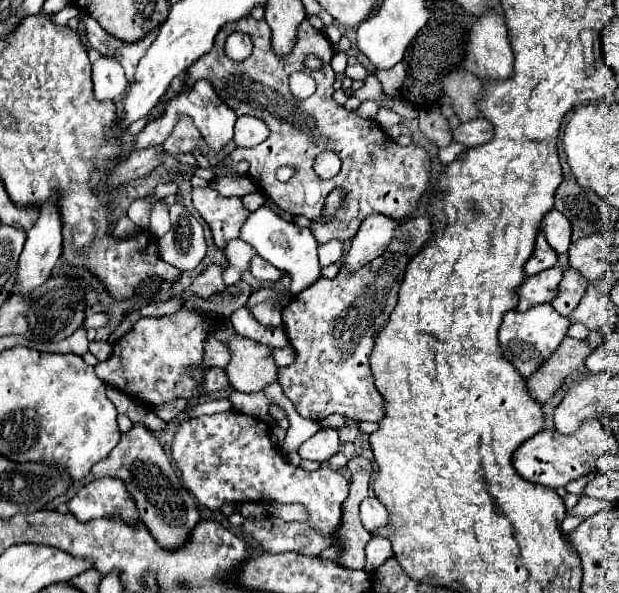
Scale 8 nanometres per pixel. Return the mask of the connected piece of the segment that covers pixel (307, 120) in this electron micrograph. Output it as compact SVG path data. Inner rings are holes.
M243 16L241 20L237 22L229 22L225 24L219 34L215 36L215 44L213 48L201 56L199 60L195 60L191 64L191 68L187 68L187 78L185 78L185 88L191 88L195 82L199 80L209 80L211 86L215 88L215 92L219 94L219 98L237 114L237 116L257 116L261 118L271 134L265 142L261 142L259 146L253 146L253 148L235 148L233 154L225 160L225 162L241 162L241 160L247 160L251 164L249 168L249 176L255 178L259 190L263 190L265 194L269 194L271 202L297 216L305 216L309 218L313 224L309 226L313 236L317 238L319 244L325 244L329 240L341 240L341 242L347 242L351 240L355 234L357 234L357 228L361 226L361 222L367 218L367 216L373 216L373 214L381 214L381 216L387 216L387 218L393 218L393 220L405 220L415 208L417 208L417 202L419 198L423 196L423 192L429 188L429 176L431 176L431 160L427 156L427 152L421 148L421 146L415 146L415 144L409 144L405 148L397 146L391 138L387 138L387 134L381 130L381 126L375 122L375 120L363 120L359 116L355 116L355 112L347 112L343 106L339 106L335 100L333 100L333 82L335 82L335 72L331 68L331 58L333 58L333 48L329 44L329 40L323 36L323 32L315 30L307 20L297 28L297 42L293 46L293 50L287 54L287 56L277 56L275 52L271 52L271 28L267 26L265 20L255 20L253 16ZM233 32L241 32L241 34L247 34L251 36L253 40L253 50L251 50L251 56L243 62L235 62L231 58L227 58L223 46L225 46L225 38ZM313 54L321 60L321 68L319 70L309 70L305 66L305 58ZM291 72L307 72L315 78L317 82L317 92L305 100L301 98L295 98L289 90L289 74ZM325 150L333 150L343 166L341 166L341 172L331 178L330 180L323 180L313 172L313 160L317 154L325 152ZM281 166L293 166L297 172L295 176L289 180L289 182L279 182L275 178L275 170L281 168ZM335 188L341 188L345 192L343 200L341 200L341 206L339 210L329 216L329 220L323 218L323 208L325 208L325 198L329 196L331 190Z

